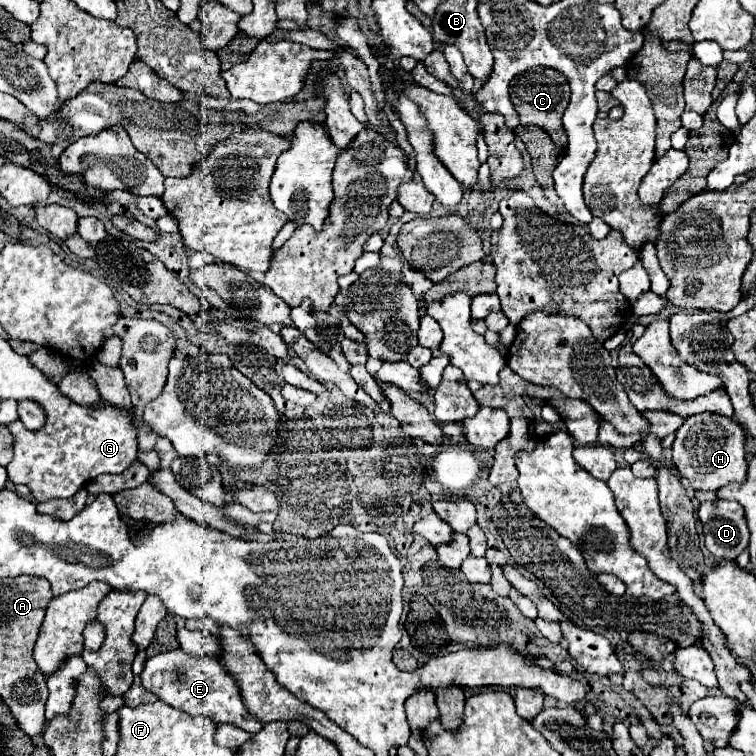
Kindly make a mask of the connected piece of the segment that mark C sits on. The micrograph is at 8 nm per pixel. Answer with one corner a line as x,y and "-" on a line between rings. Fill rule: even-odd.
538,67
538,69
530,69
526,73
520,73
510,87
510,99
514,103
514,109
520,115
520,123
522,125
538,125
544,131
548,131
548,135
552,137
552,141
558,147
566,147
568,139
566,139
566,131
562,127
562,115
568,107
570,101
570,85
566,81
566,77
550,67

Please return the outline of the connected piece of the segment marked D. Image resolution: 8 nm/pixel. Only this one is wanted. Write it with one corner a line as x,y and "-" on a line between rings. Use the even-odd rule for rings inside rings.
704,501
698,509
706,549
722,561
736,561
748,547
750,531
744,509
736,501

